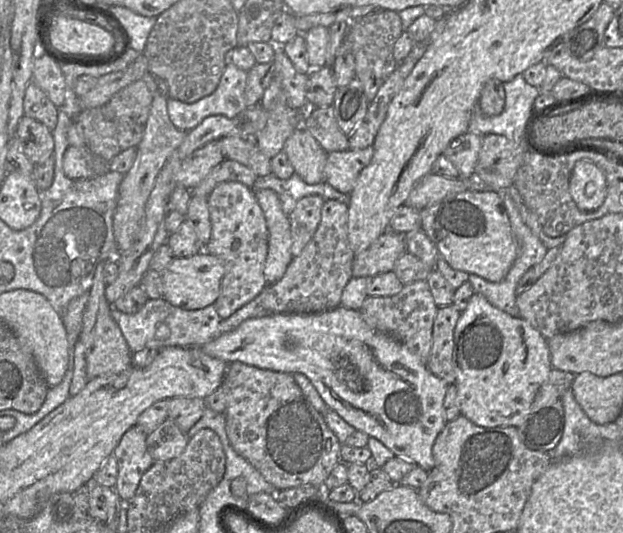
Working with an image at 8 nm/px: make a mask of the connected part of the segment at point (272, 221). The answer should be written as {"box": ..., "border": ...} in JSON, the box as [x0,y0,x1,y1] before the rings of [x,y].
{"box":[255,189,293,285],"border":[[[256,189],[255,196],[264,213],[269,232],[264,277],[267,285],[273,285],[281,280],[293,258],[289,216],[284,213],[275,191]]]}

